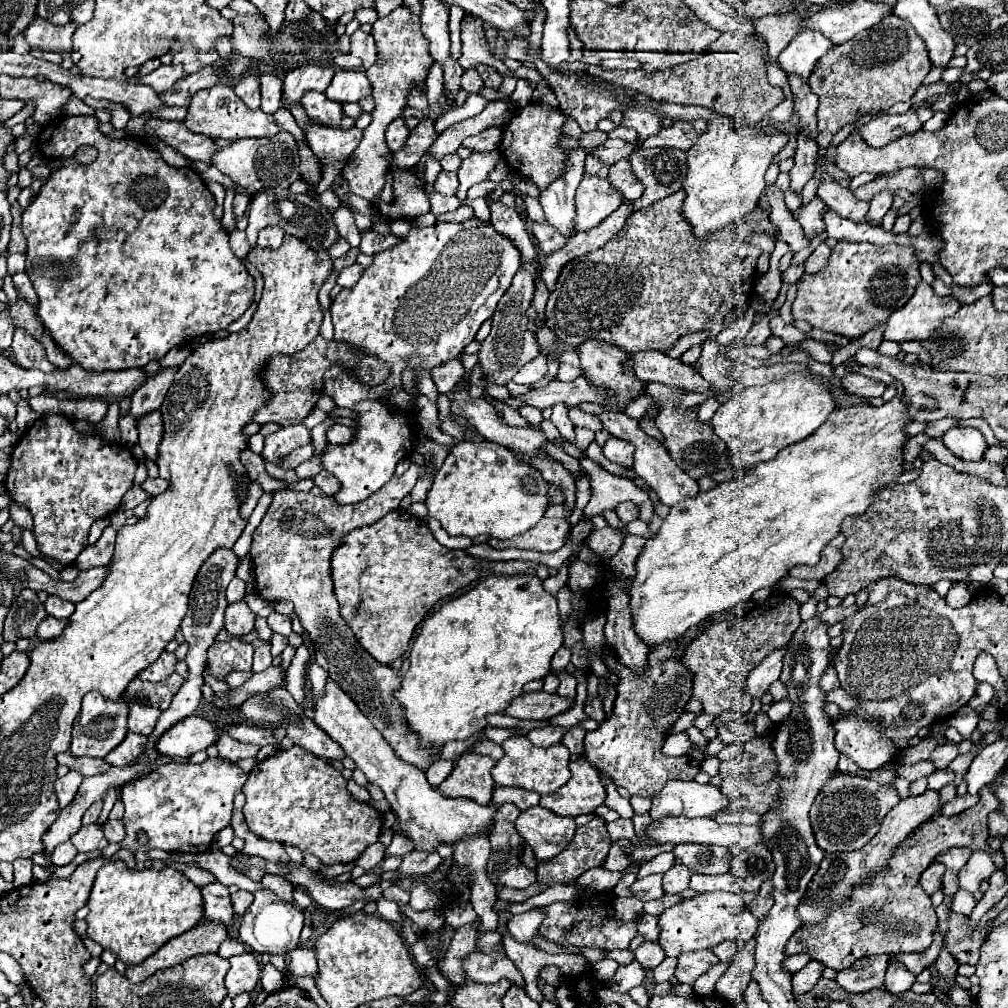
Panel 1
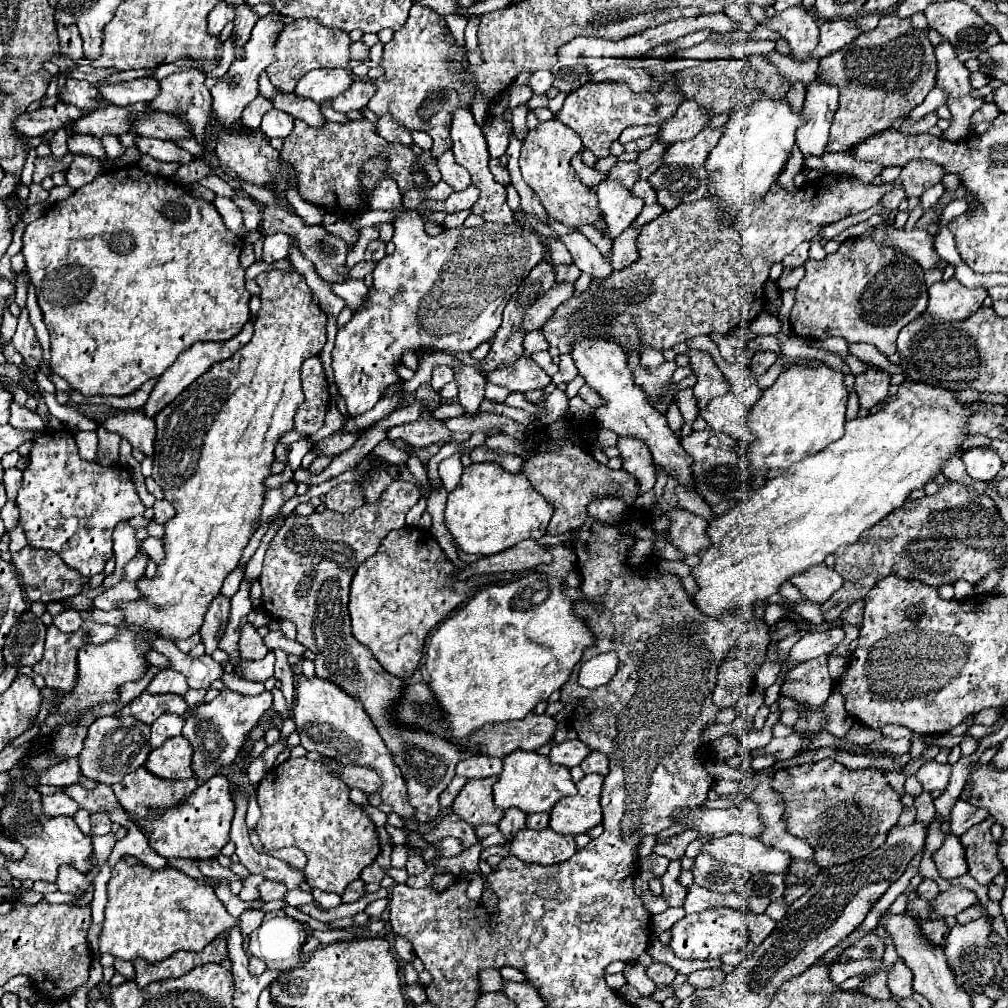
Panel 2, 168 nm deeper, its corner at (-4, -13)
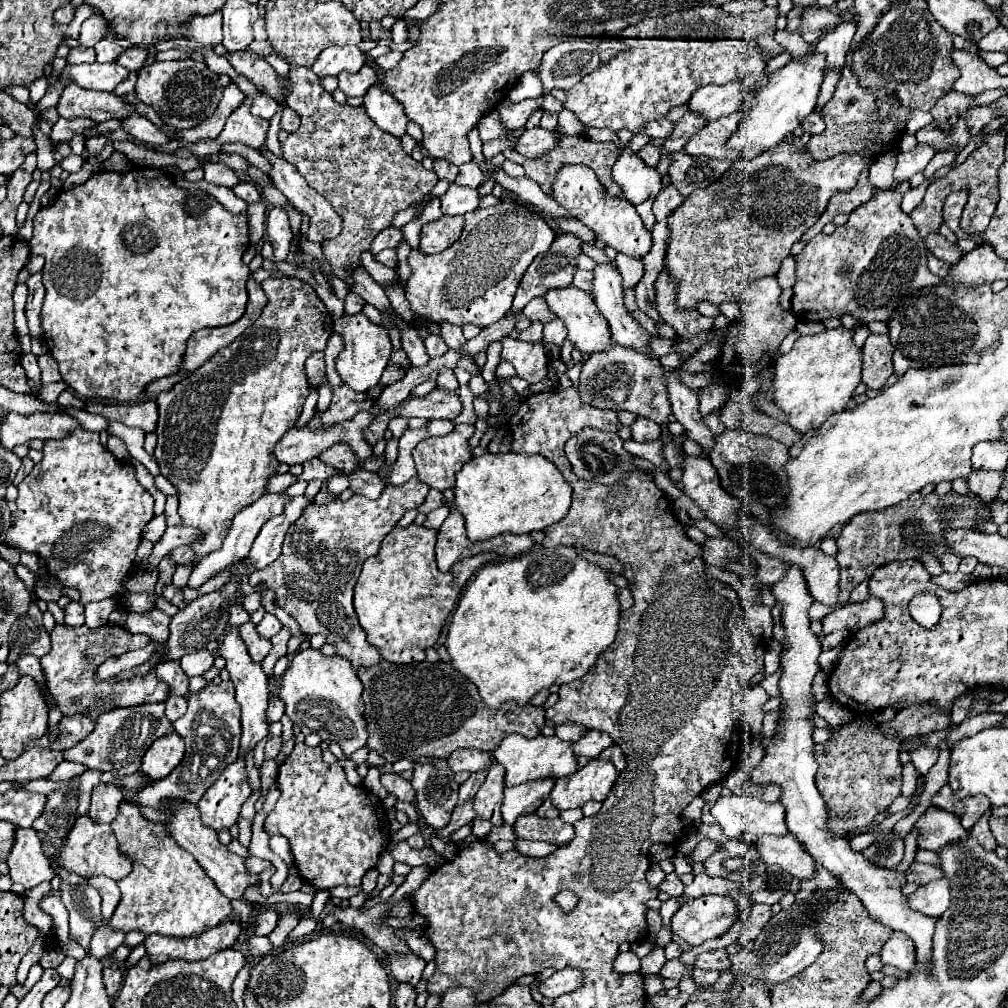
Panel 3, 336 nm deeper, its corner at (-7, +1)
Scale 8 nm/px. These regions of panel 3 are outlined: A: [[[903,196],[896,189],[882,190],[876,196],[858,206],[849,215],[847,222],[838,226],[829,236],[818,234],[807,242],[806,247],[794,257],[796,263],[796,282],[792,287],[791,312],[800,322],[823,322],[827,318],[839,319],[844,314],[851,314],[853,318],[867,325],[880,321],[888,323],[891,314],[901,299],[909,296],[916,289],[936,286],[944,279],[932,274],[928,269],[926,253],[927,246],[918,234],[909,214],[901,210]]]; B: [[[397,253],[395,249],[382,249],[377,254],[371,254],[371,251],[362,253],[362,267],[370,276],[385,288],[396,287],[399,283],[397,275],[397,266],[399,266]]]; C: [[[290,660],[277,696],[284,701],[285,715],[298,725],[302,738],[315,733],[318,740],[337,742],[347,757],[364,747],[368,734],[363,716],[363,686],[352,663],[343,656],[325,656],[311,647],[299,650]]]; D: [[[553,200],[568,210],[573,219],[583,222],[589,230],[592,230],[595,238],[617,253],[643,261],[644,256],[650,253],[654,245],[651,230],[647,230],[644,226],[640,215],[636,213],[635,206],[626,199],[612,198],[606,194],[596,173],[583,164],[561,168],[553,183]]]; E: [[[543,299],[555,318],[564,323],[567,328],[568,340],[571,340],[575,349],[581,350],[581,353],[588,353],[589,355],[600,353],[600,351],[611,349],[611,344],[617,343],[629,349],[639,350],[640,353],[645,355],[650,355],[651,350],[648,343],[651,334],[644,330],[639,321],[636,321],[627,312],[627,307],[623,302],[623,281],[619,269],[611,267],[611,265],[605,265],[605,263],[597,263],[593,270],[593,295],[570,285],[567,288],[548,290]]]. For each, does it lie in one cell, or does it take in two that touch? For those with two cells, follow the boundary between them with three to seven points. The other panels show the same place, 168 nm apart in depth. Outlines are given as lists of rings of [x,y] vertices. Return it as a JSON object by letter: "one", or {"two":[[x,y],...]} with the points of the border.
{"A":"one","B":{"two":[[373,255],[379,263],[383,263],[395,270]]},"C":"one","D":"one","E":{"two":[[593,295],[593,302],[607,322],[610,338],[613,342]]}}

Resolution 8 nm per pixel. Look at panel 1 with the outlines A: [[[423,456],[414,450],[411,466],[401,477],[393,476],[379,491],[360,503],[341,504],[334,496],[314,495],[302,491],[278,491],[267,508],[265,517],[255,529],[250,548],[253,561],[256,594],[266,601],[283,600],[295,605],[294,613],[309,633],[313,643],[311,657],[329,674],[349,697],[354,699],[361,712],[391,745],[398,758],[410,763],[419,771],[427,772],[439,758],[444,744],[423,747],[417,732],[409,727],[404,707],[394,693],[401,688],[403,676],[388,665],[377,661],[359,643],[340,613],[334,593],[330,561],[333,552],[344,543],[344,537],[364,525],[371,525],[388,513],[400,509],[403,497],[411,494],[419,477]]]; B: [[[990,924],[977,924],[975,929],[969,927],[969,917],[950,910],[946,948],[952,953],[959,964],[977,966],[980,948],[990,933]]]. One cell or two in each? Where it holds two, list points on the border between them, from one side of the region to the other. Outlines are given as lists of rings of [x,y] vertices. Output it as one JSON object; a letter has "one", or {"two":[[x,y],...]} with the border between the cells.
{"A":"one","B":"one"}

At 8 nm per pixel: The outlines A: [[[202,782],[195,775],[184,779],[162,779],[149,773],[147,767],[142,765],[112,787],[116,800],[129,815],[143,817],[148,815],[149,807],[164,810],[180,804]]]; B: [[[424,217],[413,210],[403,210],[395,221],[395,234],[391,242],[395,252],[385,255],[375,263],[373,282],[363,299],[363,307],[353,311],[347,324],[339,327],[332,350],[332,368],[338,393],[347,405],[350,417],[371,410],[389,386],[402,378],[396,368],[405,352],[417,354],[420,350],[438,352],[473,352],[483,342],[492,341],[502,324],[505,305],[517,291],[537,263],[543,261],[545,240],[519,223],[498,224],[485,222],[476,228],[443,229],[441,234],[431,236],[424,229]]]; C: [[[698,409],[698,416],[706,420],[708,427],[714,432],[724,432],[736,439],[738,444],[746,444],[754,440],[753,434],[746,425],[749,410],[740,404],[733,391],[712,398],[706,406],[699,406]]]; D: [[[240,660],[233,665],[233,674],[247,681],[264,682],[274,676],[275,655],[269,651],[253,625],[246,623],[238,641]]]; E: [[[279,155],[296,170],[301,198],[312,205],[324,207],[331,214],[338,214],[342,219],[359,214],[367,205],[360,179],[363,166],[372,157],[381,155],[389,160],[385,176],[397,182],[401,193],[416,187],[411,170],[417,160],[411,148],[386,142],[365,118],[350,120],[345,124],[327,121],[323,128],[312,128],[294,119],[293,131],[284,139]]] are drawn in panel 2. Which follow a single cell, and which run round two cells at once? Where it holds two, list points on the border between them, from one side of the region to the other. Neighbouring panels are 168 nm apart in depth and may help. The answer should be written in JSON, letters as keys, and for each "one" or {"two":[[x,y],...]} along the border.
{"A":"one","B":"one","C":"one","D":{"two":[[269,651],[258,659],[240,659]]},"E":"one"}

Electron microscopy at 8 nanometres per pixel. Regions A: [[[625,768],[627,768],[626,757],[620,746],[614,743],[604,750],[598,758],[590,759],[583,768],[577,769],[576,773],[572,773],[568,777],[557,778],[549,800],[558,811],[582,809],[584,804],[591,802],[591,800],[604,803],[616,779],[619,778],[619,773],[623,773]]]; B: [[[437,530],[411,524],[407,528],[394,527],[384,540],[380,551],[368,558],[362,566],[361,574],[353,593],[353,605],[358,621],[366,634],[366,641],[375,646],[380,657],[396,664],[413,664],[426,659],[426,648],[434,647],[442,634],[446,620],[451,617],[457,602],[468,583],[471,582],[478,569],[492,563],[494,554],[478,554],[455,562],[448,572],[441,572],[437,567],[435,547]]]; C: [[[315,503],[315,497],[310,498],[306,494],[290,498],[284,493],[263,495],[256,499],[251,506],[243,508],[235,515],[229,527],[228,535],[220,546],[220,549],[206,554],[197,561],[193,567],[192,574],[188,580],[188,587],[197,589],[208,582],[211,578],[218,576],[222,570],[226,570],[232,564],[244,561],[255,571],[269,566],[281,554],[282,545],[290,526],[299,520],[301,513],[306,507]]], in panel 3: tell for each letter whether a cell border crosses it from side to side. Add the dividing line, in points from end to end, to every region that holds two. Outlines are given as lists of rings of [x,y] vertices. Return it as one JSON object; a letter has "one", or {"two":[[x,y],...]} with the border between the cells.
{"A":{"two":[[599,758],[607,759],[618,773]]},"B":"one","C":{"two":[[290,498],[277,515],[268,519],[263,524],[243,560]]}}

